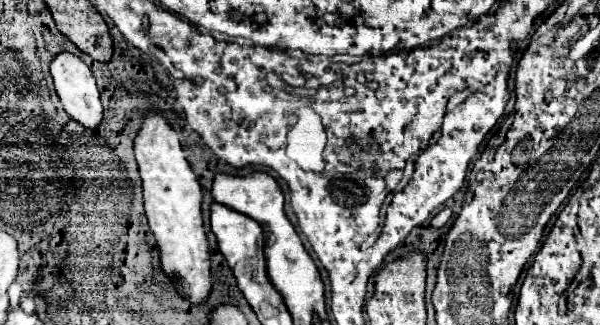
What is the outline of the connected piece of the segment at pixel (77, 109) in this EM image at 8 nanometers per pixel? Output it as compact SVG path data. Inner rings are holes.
M61 51L57 53L51 63L49 63L49 71L55 83L55 91L63 103L63 109L81 125L85 127L97 127L101 123L101 115L103 115L103 105L99 101L99 89L95 85L95 77L91 73L91 69L87 67L85 61L81 61L79 57L75 57L73 53Z

